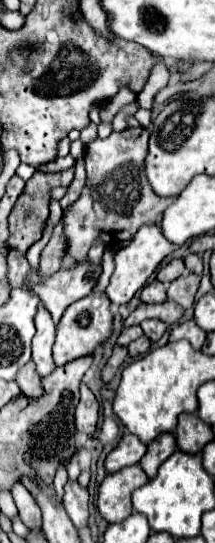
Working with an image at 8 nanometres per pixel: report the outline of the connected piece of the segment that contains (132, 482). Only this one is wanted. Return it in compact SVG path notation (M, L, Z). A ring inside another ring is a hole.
M140 464L108 474L98 488L98 510L110 522L122 522L132 514L132 492L146 484L148 476Z

